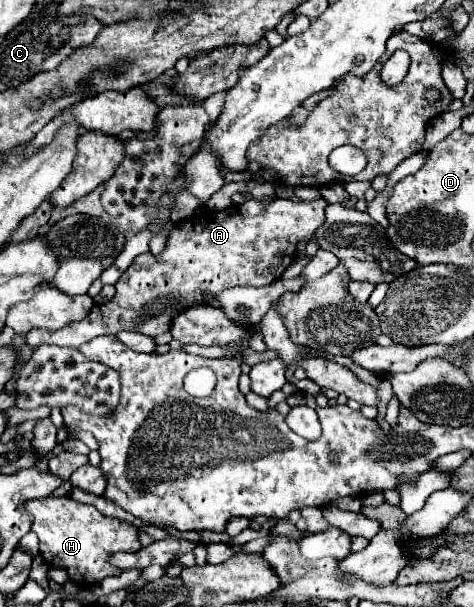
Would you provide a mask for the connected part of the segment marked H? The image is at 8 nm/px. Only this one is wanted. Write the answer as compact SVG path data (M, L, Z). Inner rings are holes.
M41 497L27 501L25 509L33 515L33 531L39 537L39 553L49 565L63 567L69 571L71 581L97 585L109 575L121 575L121 569L115 569L109 563L109 557L117 551L139 551L139 529L129 521L117 517L101 515L93 505L79 503L71 497Z

